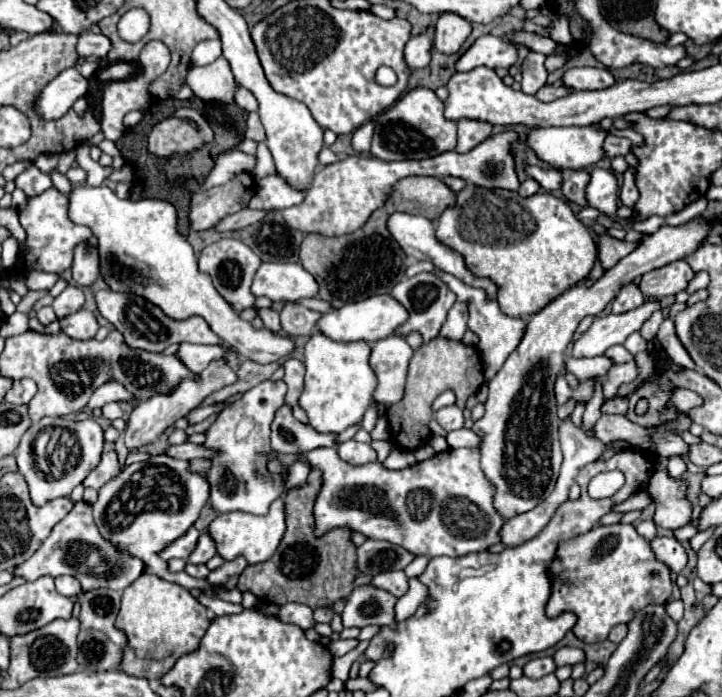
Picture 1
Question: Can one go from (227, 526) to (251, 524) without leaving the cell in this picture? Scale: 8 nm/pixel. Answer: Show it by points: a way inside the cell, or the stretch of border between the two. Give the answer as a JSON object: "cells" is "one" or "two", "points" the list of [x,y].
{"cells":"one","points":[[238,520]]}

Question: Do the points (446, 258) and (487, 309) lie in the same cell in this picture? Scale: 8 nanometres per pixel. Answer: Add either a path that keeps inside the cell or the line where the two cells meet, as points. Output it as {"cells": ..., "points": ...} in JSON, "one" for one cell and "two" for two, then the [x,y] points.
{"cells":"two","points":[[434,266],[443,268],[443,271],[451,272],[451,275],[458,276],[459,279],[466,281],[468,284],[482,287],[491,299],[496,300]]}

